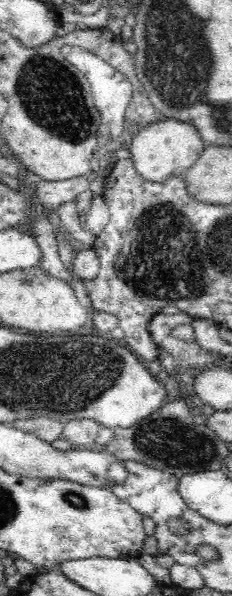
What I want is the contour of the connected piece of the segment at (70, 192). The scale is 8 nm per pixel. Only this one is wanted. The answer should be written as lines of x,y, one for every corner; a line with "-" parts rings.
82,175
79,177
64,179
57,181
54,180
46,180
42,179
41,182
37,182
35,184
34,190
32,191
34,198
39,198
41,202
43,203
43,206
45,206
45,214
47,214
46,209
53,206
57,210
57,206
59,204
62,204
63,202
68,202
71,200
76,199
76,196
78,194
82,194
82,192
86,192
86,190
89,190
89,180
90,176
88,175

